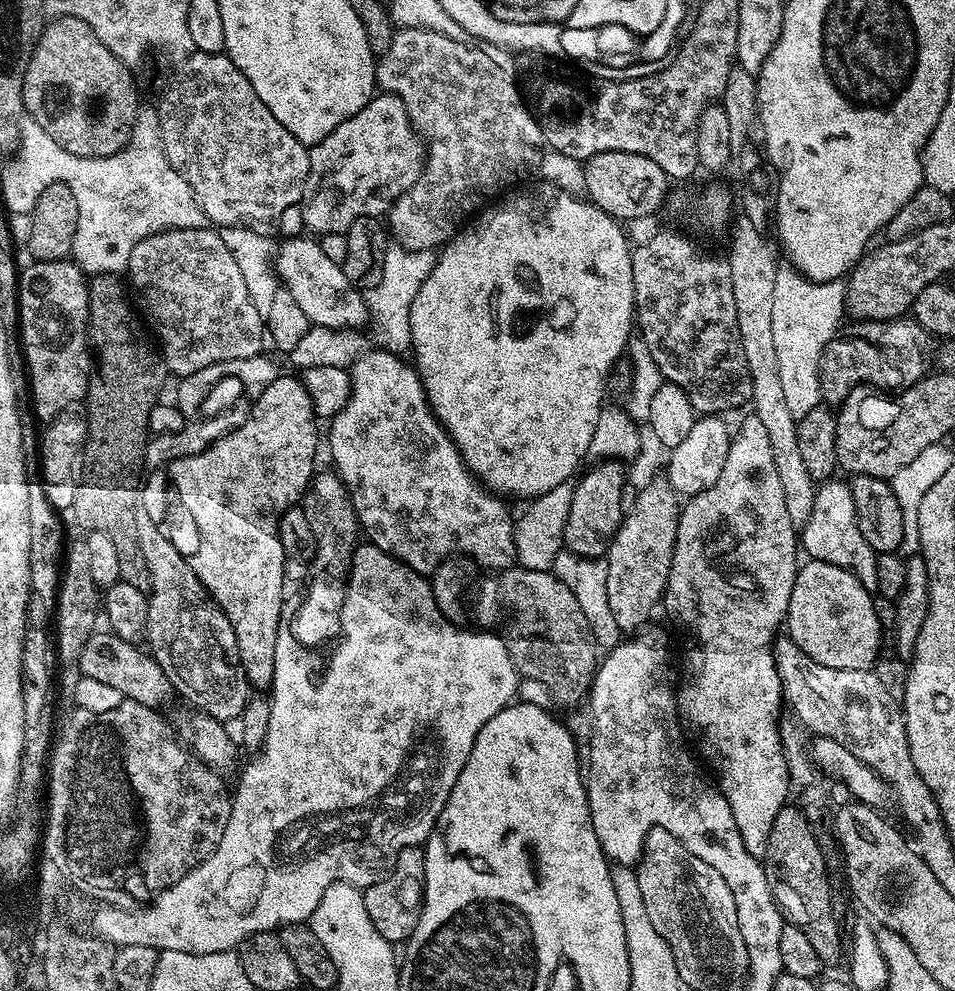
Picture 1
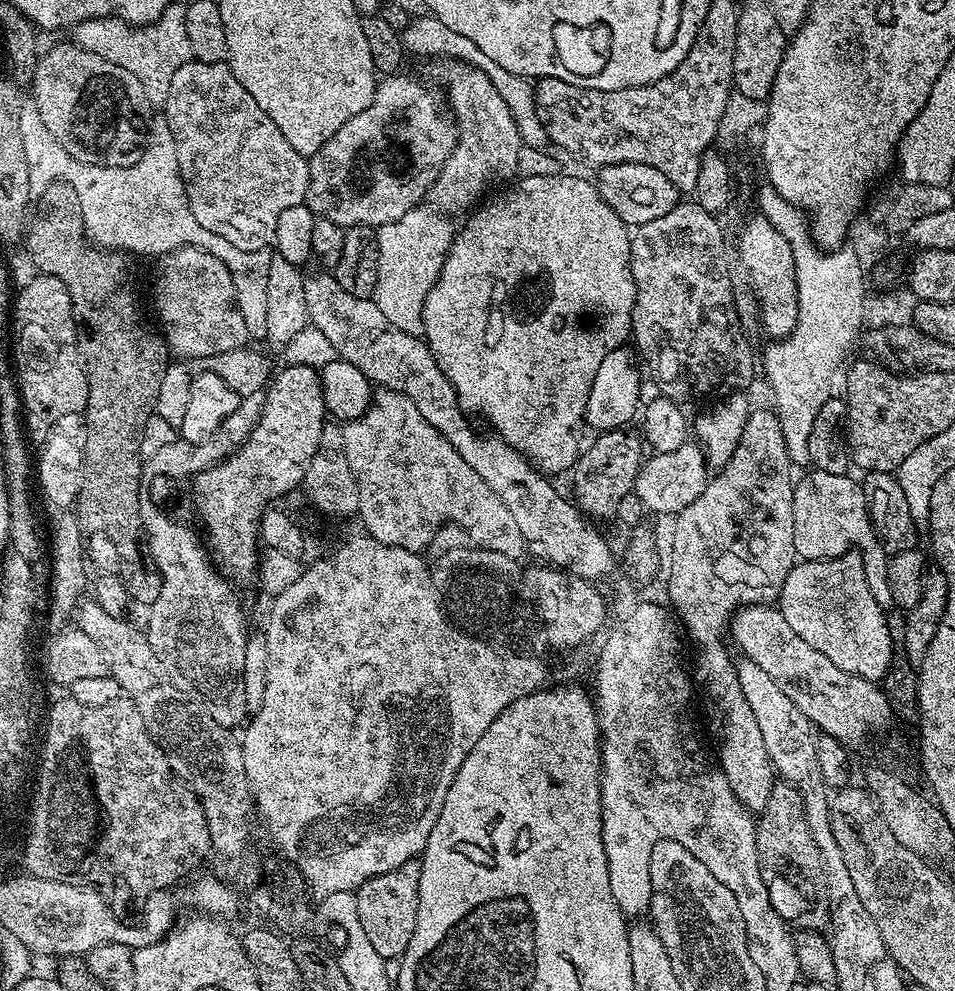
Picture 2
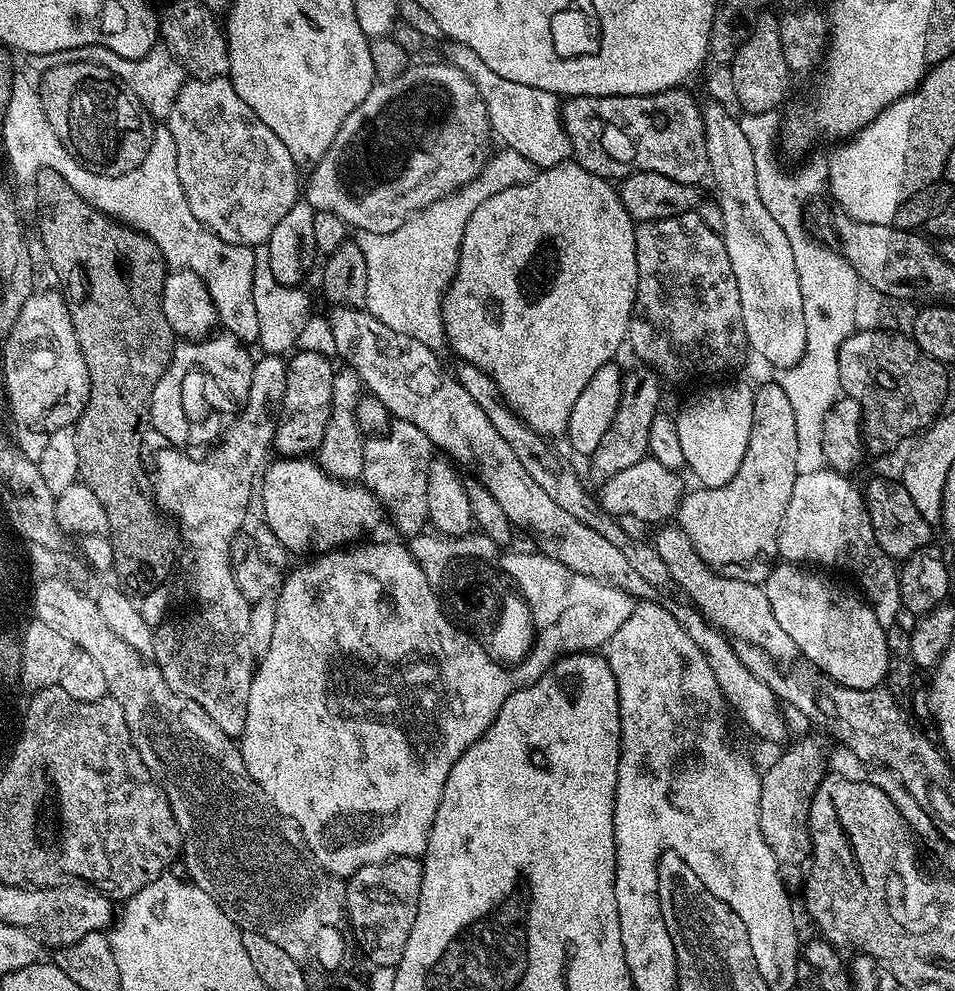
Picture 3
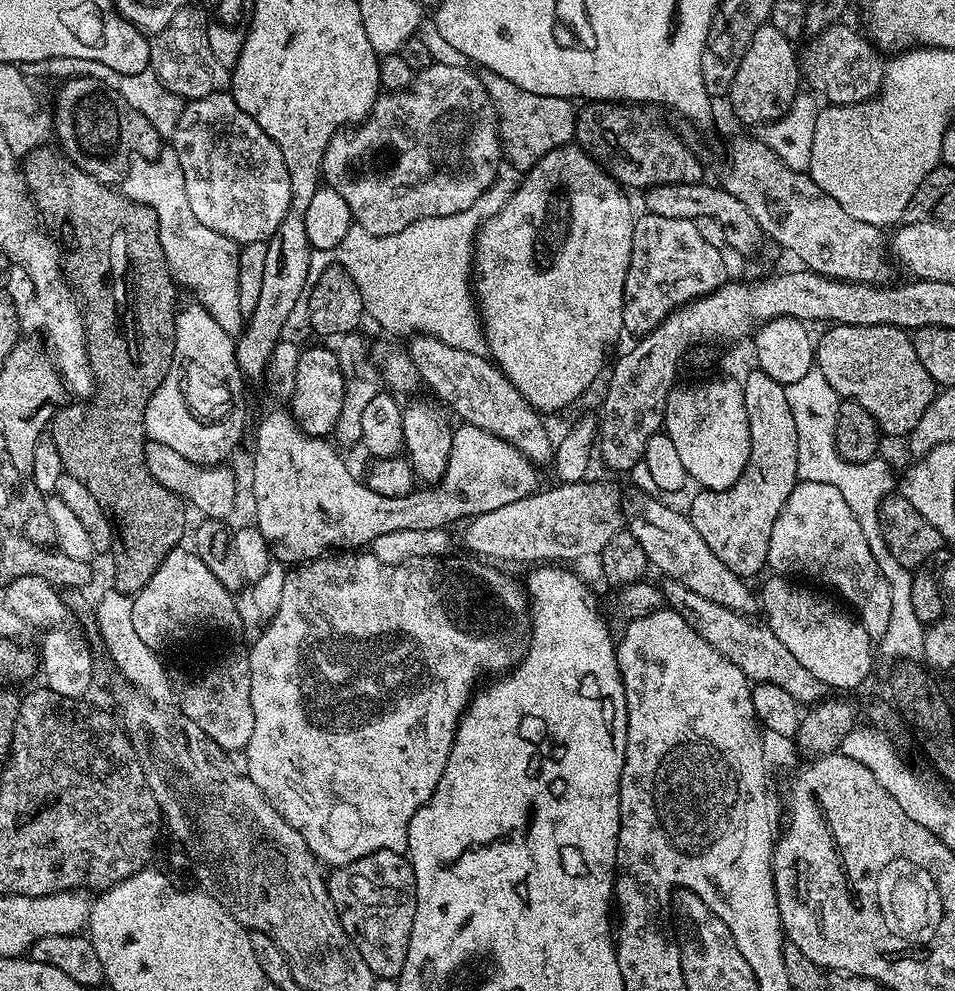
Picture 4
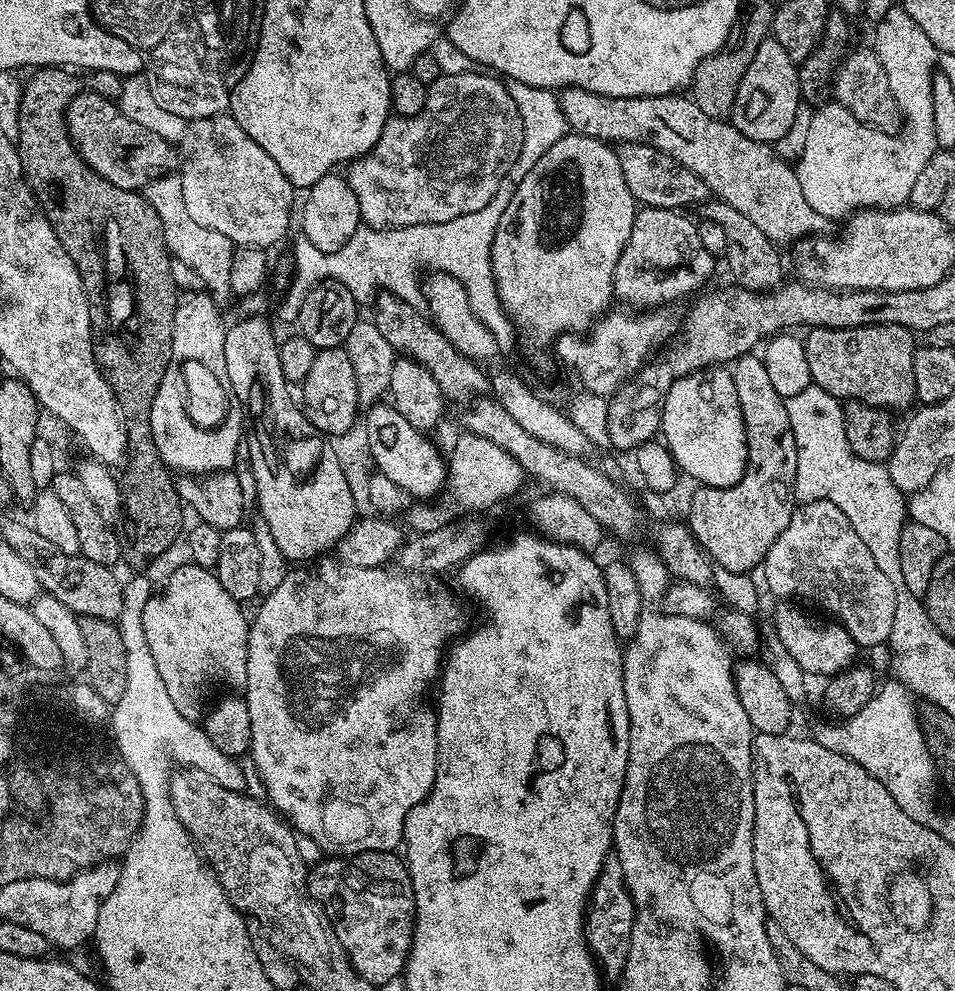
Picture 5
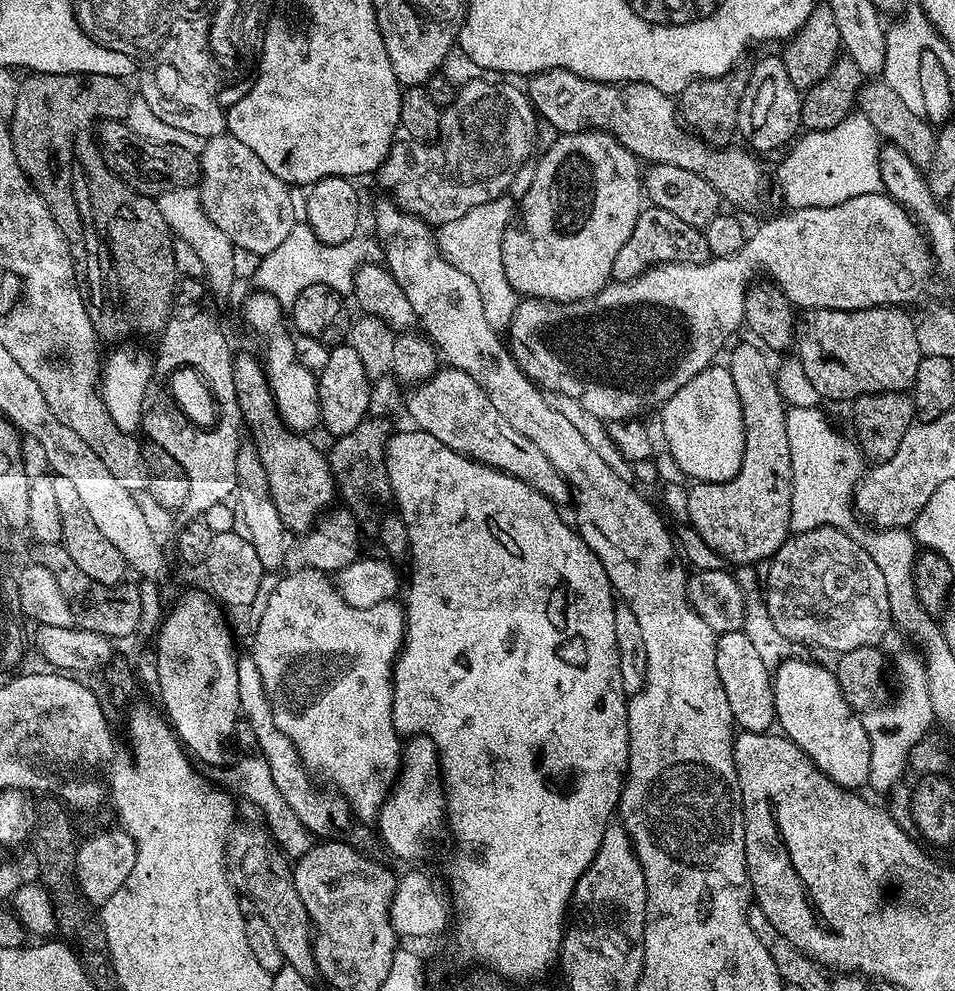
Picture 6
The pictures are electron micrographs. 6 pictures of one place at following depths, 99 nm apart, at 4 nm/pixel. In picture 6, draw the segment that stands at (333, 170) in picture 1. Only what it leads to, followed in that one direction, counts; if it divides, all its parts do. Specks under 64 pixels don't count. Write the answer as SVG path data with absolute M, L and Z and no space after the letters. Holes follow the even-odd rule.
M481 78L455 89L453 101L444 106L440 114L440 135L431 142L409 139L407 141L408 144L393 143L391 150L388 151L388 157L384 159L380 167L378 179L380 179L381 186L389 192L385 193L391 197L402 211L409 212L412 216L419 218L419 220L426 221L430 226L454 222L454 218L462 218L462 214L474 210L474 206L482 206L486 202L496 200L498 197L505 195L510 182L514 182L514 174L518 174L518 170L523 164L529 163L531 156L528 155L532 152L532 136L534 140L534 133L538 128L538 116L532 107L532 103L528 100L527 91L523 87L515 88L512 84L491 84L488 80L491 79Z

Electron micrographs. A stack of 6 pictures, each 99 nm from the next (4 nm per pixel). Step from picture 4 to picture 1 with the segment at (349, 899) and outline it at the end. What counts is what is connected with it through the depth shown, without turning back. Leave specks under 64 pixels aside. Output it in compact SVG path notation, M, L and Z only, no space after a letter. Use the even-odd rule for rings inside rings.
M417 846L402 850L391 874L363 889L366 914L370 914L374 930L378 930L378 934L382 934L382 938L389 940L393 946L409 940L414 934L414 926L418 926L418 918L424 905L425 878L424 850Z

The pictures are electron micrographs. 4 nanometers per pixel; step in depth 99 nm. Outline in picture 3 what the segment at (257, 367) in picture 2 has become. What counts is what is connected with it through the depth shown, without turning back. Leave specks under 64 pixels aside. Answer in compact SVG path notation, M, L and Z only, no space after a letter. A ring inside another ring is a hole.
M223 330L217 331L207 340L195 342L180 342L172 351L172 365L158 378L158 386L154 386L154 394L150 398L150 406L146 417L150 428L162 434L169 446L184 446L184 416L180 416L180 380L188 368L188 360L220 360L220 376L252 376L254 356L249 349L234 334ZM184 364L184 368L180 368Z

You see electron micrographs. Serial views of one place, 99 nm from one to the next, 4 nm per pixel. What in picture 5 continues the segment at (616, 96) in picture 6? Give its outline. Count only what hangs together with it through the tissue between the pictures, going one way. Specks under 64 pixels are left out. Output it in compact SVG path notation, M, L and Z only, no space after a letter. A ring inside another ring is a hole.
M565 86L559 89L558 97L562 114L566 114L568 127L575 135L595 136L605 142L649 144L670 154L686 170L698 174L715 199L746 214L777 246L815 237L829 227L828 217L806 202L795 167L783 160L773 145L746 138L727 119L712 119L687 95L610 98Z

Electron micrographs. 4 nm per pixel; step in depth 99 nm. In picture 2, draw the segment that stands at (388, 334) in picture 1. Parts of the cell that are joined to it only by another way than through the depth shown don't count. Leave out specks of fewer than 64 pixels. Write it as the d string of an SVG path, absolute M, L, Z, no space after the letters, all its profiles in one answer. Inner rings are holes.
M417 206L402 214L398 222L390 222L376 229L378 282L374 286L371 299L375 300L378 310L382 310L382 314L386 314L386 318L390 318L394 326L398 326L398 330L411 336L420 336L424 331L422 306L452 245L454 224L452 228L448 220L451 219L447 215L431 207Z

